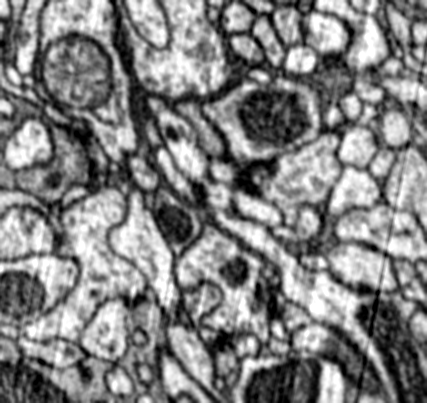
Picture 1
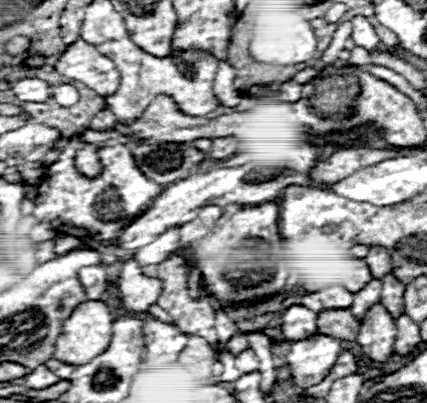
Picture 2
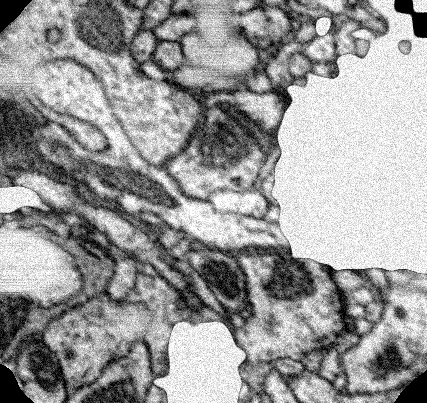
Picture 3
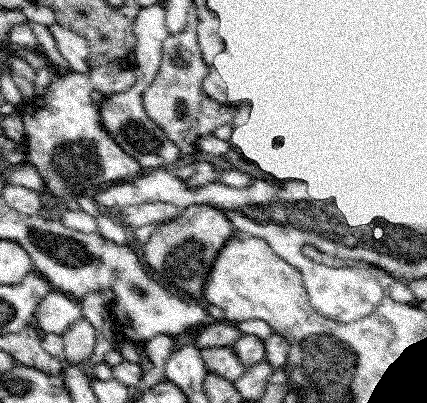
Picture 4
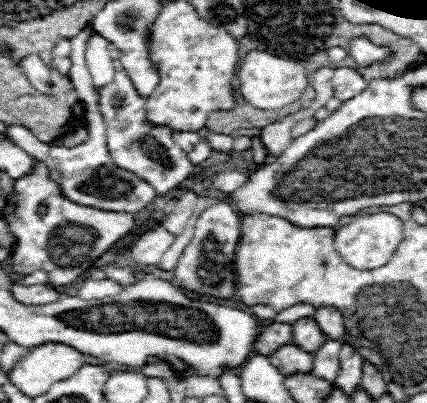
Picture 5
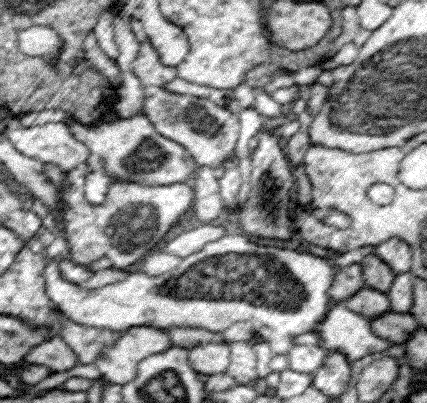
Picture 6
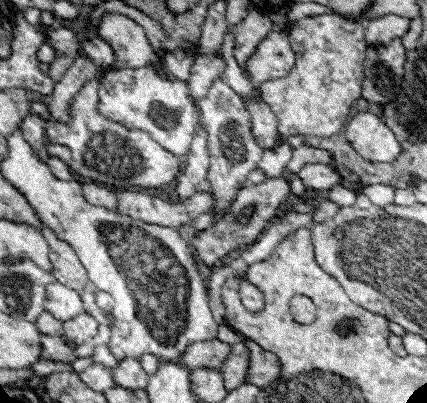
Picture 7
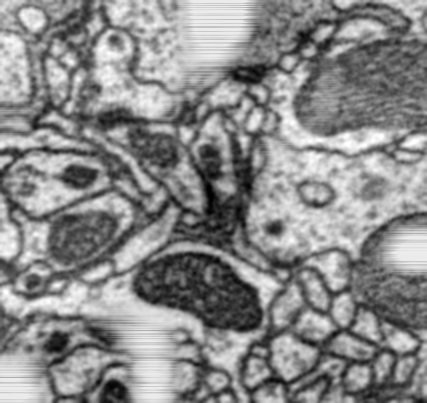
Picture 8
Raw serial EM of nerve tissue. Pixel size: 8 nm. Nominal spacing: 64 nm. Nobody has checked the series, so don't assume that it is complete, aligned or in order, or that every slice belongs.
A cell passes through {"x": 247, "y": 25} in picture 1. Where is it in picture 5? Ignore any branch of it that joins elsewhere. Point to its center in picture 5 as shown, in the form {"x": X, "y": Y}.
{"x": 307, "y": 336}

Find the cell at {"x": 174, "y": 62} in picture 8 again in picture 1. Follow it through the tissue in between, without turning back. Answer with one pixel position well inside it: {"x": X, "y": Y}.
{"x": 19, "y": 232}

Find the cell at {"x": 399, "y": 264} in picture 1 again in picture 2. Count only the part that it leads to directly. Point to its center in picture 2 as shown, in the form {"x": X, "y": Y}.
{"x": 62, "y": 370}

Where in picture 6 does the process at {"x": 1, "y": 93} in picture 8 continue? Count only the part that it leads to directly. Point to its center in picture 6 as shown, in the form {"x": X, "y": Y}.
{"x": 36, "y": 41}

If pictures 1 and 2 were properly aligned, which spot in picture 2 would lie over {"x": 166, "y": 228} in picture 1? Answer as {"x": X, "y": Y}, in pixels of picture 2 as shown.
{"x": 168, "y": 146}

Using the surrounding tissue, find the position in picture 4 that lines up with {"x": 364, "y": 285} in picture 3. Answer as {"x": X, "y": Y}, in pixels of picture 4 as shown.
{"x": 10, "y": 168}

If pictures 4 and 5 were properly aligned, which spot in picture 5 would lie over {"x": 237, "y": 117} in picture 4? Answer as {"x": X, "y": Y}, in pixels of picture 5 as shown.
{"x": 197, "y": 125}

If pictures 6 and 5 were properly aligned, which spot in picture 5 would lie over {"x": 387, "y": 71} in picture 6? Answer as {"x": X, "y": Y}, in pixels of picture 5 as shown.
{"x": 351, "y": 142}

